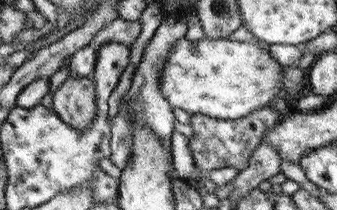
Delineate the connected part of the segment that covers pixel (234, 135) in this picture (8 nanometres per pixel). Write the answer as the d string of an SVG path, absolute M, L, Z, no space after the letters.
M269 106L260 107L245 117L231 120L190 114L189 125L191 125L193 135L188 139L188 147L193 166L202 172L211 172L211 170L224 167L241 171L243 167L247 167L251 153L263 141L264 133L271 129L276 121L276 114Z

